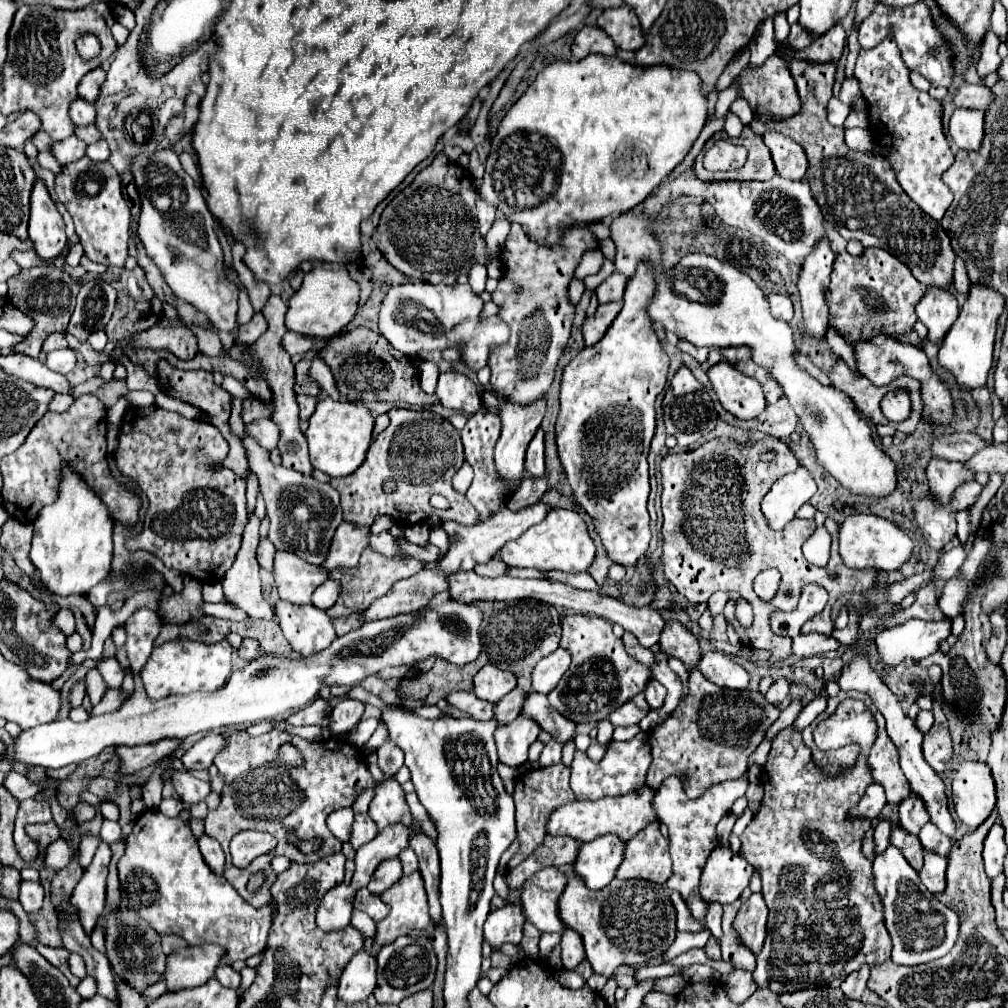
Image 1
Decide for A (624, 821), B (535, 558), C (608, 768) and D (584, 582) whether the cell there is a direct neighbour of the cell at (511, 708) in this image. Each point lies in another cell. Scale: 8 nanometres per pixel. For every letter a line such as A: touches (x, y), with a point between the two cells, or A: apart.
A: apart
B: apart
C: apart
D: apart

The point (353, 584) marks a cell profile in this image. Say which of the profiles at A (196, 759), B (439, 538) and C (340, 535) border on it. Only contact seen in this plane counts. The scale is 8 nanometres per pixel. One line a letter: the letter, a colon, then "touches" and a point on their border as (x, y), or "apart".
A: apart
B: touches (436, 547)
C: touches (349, 567)

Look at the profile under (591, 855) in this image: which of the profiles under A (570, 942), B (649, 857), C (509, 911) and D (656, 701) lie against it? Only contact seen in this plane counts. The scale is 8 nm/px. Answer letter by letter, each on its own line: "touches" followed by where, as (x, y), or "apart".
A: apart
B: touches (621, 860)
C: apart
D: apart

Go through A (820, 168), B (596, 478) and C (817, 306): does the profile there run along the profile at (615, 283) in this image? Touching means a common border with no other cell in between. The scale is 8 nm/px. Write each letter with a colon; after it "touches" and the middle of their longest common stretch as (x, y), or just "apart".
A: apart
B: touches (625, 288)
C: apart

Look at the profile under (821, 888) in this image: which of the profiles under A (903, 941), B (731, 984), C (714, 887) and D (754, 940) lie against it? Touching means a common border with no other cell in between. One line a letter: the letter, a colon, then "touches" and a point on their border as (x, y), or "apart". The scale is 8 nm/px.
A: touches (883, 922)
B: touches (754, 980)
C: touches (748, 862)
D: touches (766, 922)

